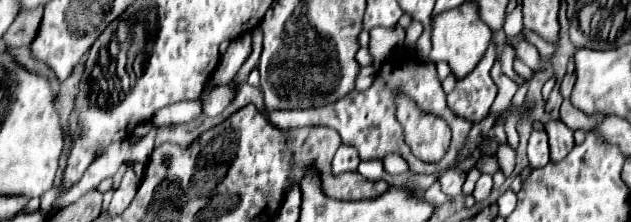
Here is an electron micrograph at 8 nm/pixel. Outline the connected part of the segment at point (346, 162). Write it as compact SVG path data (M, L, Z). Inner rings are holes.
M339 146L339 150L335 152L335 156L333 156L333 174L337 176L337 174L343 174L343 172L353 172L353 170L357 170L357 166L359 166L359 156L357 156L357 150L353 148L353 146Z

